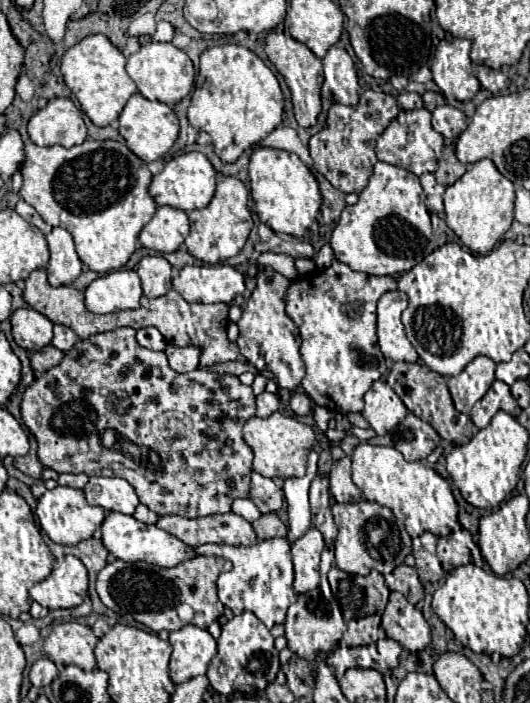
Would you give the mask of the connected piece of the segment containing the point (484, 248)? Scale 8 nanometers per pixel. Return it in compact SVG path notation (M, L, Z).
M492 160L468 166L466 174L444 192L444 214L448 228L476 254L488 254L514 220L514 184L504 178Z

